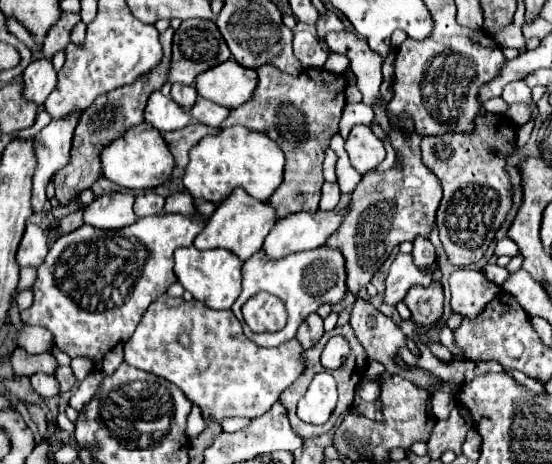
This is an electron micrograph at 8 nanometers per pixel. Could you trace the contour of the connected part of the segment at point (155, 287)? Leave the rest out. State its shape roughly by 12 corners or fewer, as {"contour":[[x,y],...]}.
{"contour":[[206,215],[60,235],[20,313],[90,377],[124,363]]}

